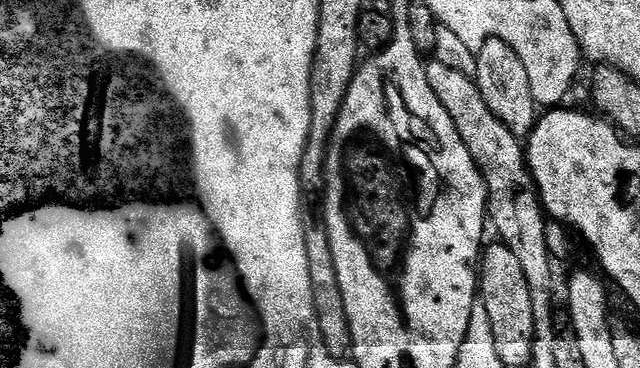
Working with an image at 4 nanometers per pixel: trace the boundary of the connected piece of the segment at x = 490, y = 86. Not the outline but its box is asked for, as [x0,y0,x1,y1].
[474,39,538,139]

